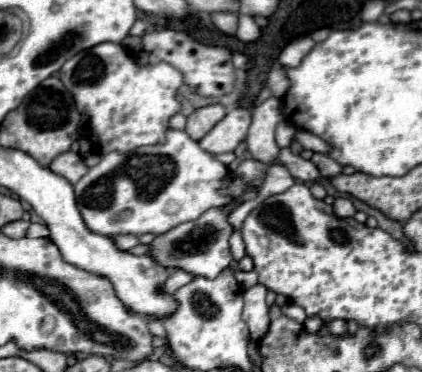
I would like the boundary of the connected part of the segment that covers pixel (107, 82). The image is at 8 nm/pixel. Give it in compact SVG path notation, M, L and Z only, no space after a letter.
M102 42L86 52L78 52L62 66L60 80L74 96L76 108L90 118L94 150L100 154L112 150L132 152L140 146L162 144L168 120L180 112L176 90L182 86L182 72L166 62L138 66L120 44Z

